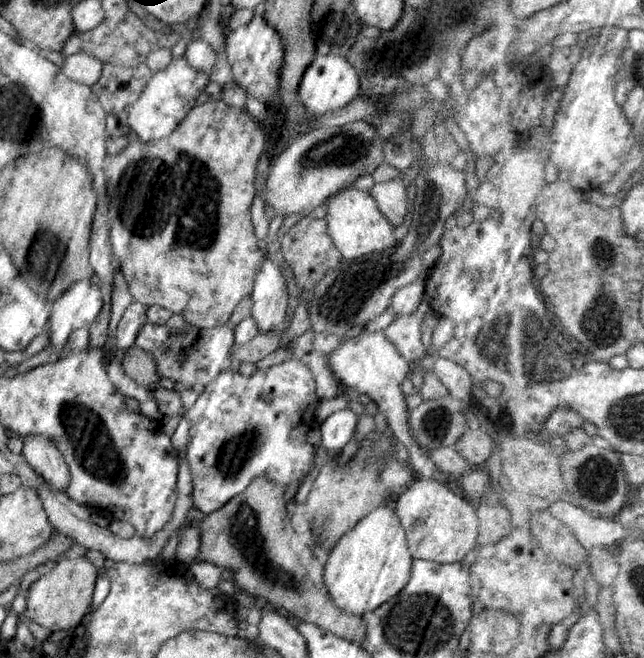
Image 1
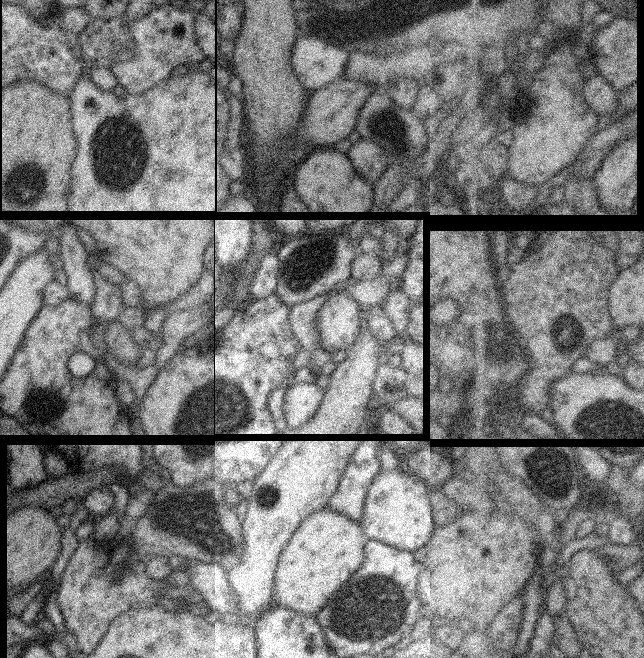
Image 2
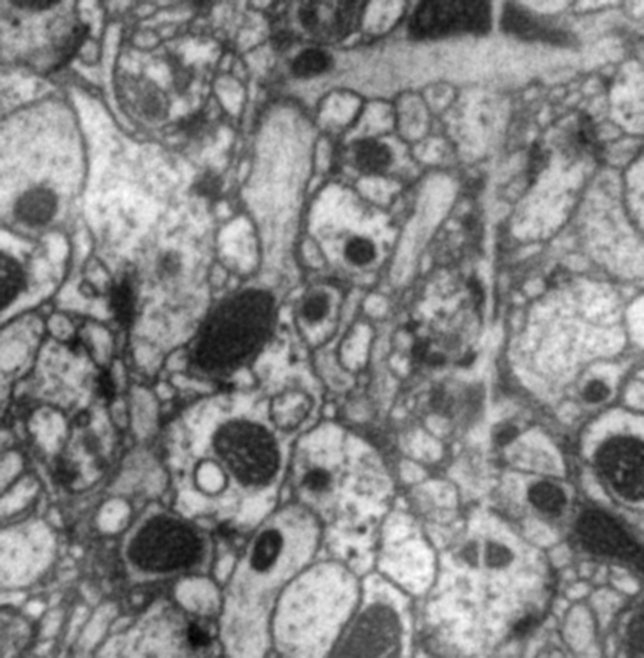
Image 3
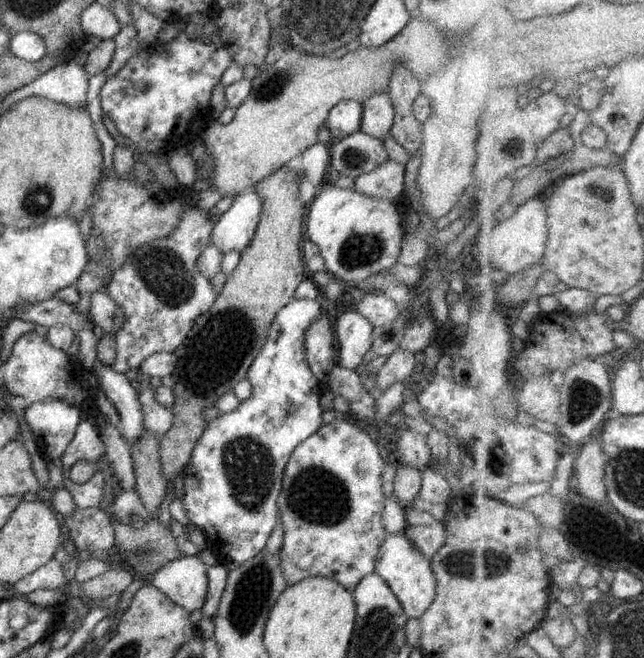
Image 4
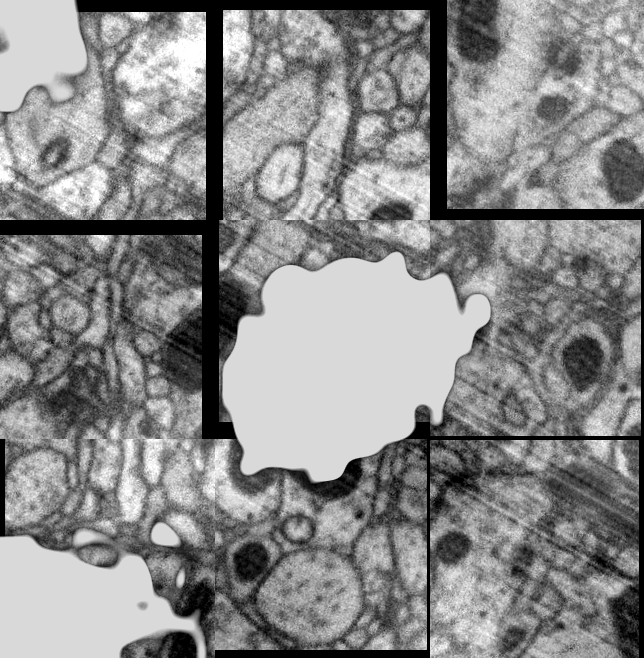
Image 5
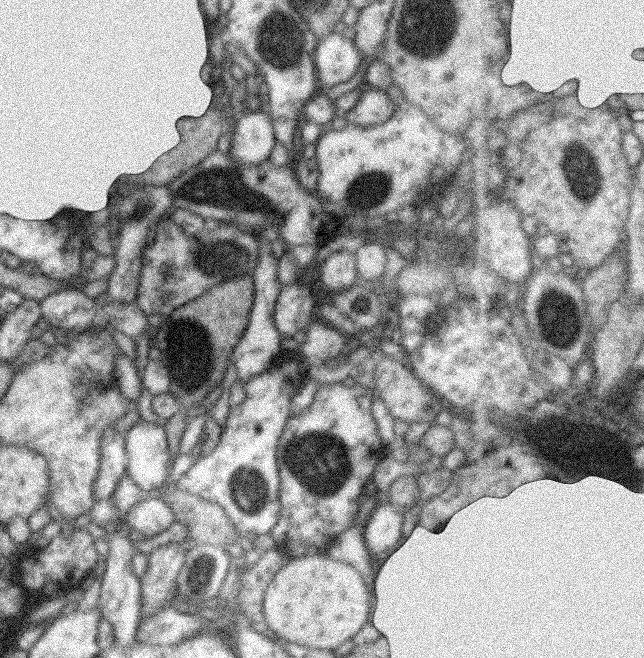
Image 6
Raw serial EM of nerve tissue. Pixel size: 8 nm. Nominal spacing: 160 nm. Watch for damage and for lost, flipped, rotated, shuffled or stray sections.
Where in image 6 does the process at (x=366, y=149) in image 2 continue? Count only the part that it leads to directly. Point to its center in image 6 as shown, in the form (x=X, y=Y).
(x=374, y=107)

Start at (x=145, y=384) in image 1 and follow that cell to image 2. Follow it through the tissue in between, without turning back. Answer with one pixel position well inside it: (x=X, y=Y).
(x=118, y=340)

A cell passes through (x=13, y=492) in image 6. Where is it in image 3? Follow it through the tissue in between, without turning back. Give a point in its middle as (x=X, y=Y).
(x=13, y=558)

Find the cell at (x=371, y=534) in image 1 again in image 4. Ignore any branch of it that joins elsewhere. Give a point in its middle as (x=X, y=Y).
(x=308, y=632)

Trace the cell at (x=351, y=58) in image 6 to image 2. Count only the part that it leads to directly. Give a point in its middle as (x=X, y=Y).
(x=316, y=64)

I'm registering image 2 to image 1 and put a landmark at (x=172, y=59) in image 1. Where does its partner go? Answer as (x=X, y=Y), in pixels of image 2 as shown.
(x=154, y=18)

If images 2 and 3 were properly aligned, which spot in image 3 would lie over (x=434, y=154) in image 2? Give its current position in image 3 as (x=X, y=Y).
(x=452, y=197)

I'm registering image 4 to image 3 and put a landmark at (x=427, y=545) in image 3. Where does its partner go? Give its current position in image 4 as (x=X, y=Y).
(x=424, y=551)

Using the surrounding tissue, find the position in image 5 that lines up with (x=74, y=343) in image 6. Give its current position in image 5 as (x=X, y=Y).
(x=75, y=354)

